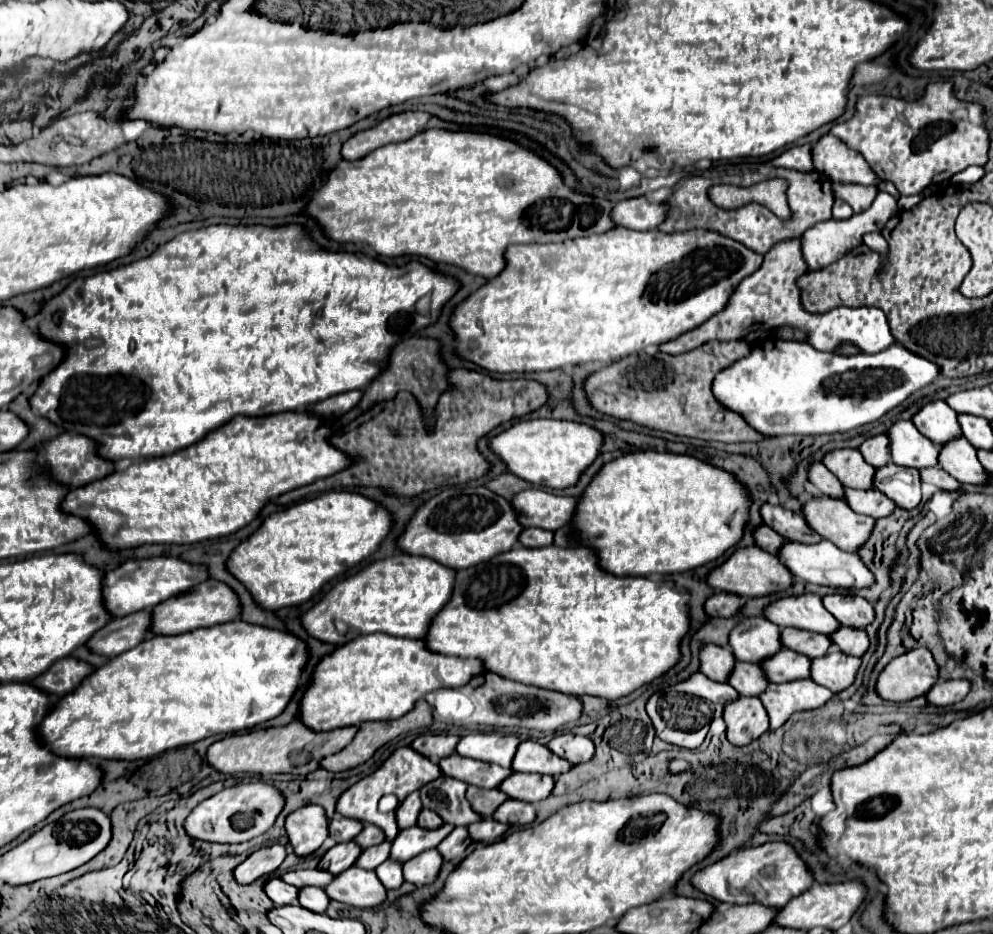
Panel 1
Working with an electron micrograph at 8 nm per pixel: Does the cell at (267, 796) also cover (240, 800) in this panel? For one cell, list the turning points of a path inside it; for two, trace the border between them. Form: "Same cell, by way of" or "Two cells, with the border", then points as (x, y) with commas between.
Same cell, by way of (252, 789)

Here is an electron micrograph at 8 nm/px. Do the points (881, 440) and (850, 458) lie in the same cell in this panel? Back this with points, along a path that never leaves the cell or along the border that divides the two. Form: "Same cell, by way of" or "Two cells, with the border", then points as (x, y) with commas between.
Two cells, with the border (858, 449), (859, 453), (861, 453), (862, 455), (862, 458), (865, 459), (867, 463), (870, 463), (873, 467), (876, 468)

